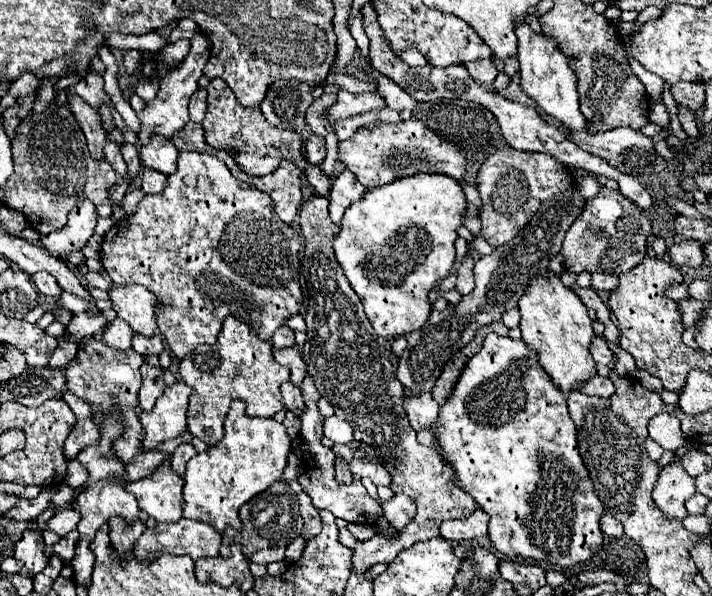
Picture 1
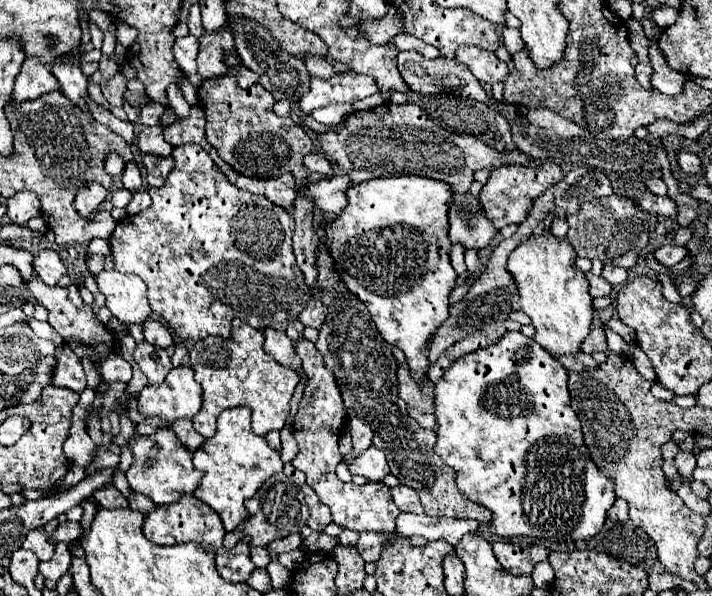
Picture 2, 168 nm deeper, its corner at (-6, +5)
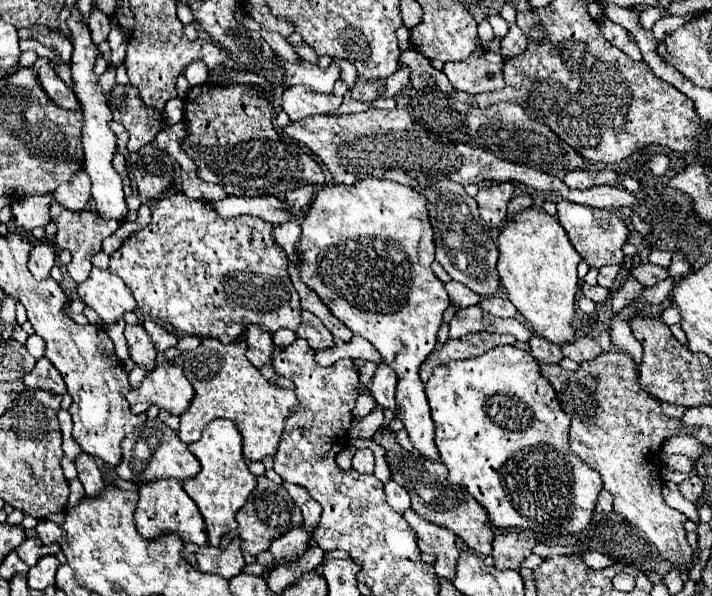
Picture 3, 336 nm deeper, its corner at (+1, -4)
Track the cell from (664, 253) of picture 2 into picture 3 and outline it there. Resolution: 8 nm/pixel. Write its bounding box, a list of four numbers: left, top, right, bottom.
[630,263,668,287]

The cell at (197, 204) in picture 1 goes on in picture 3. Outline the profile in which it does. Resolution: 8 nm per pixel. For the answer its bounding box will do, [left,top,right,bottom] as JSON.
[108,187,302,343]

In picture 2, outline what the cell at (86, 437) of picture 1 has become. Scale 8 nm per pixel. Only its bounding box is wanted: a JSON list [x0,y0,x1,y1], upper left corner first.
[63,388,97,468]

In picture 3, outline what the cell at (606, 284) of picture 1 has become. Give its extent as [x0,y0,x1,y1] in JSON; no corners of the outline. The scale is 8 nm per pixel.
[598,265,620,289]

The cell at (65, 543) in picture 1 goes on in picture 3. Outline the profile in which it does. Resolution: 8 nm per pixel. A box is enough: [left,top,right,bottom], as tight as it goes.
[36,519,66,545]

